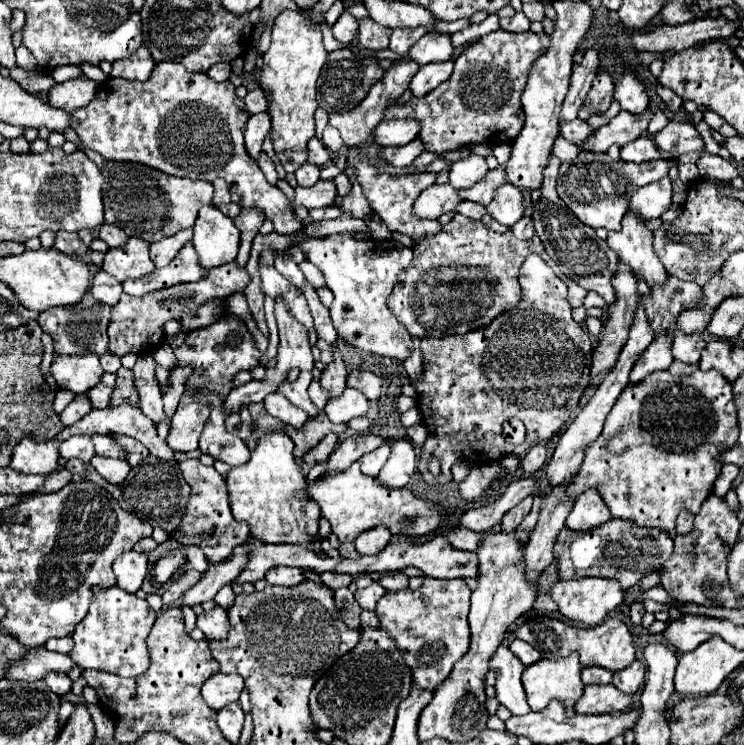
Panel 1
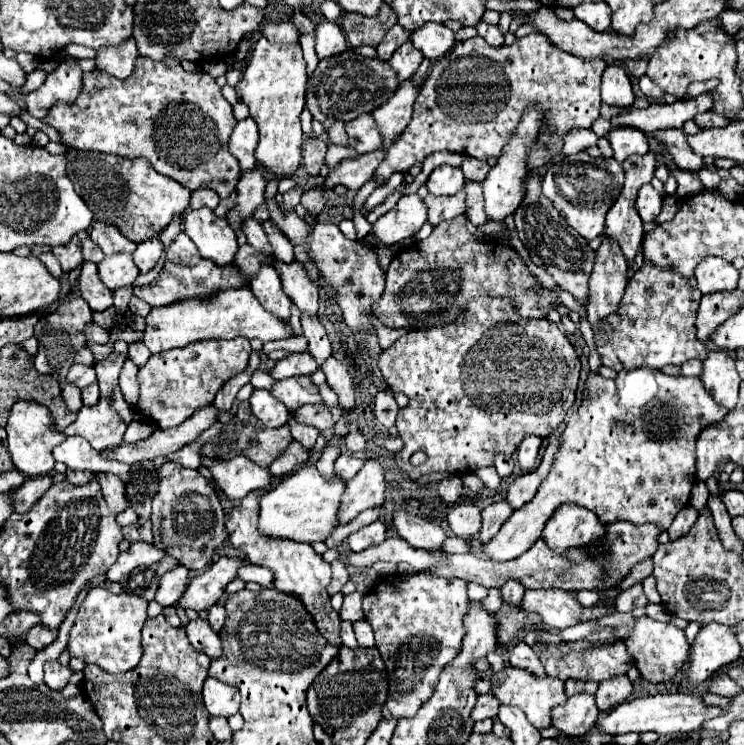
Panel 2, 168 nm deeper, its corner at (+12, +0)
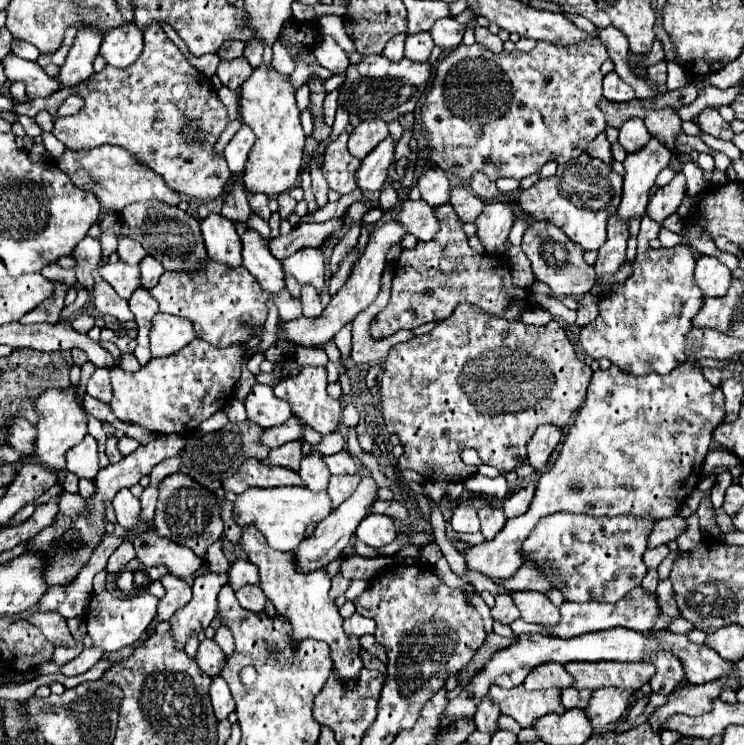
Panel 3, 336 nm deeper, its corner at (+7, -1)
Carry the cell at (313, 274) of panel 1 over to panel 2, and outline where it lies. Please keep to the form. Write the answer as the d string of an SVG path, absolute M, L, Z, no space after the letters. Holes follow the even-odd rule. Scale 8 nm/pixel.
M262 222L264 232L268 234L268 240L272 240L272 250L276 254L278 260L284 262L294 262L294 252L292 252L292 244L288 244L288 238L284 238L284 234L280 234L280 230L276 230L276 226L272 226L272 222Z

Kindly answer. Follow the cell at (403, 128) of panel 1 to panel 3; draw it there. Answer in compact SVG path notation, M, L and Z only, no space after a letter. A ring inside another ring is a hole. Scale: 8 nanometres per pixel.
M383 119L361 121L349 137L349 153L357 159L365 159L365 155L369 155L377 147L377 143L385 139L385 135L389 135L389 131Z

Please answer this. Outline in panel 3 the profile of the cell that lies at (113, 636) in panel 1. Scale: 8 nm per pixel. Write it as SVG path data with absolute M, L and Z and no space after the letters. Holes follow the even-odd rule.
M109 591L93 595L86 612L86 614L92 615L85 615L87 635L93 639L93 645L103 649L105 653L117 651L125 645L133 645L141 637L141 633L147 629L147 625L153 621L153 617L157 613L157 601L159 599L149 593L129 597L129 599L117 599Z

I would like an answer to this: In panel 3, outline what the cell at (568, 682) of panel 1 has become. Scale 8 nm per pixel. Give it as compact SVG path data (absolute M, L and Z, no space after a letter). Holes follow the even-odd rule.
M493 685L489 689L489 699L497 701L501 713L511 715L521 727L533 727L533 723L547 713L565 713L559 687L545 691L529 691L523 685L517 685L513 689Z

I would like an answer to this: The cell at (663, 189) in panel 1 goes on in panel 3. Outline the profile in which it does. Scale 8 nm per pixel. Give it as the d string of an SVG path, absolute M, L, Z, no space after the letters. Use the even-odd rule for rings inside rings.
M677 173L675 179L665 185L659 187L651 197L649 197L649 205L647 205L647 215L657 221L663 223L663 219L667 219L669 215L673 215L677 211L677 207L681 205L681 199L685 195L685 177L683 173Z

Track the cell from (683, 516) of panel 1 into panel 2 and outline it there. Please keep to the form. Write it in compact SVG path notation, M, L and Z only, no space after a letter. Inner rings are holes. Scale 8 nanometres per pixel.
M684 506L684 510L680 510L680 514L674 518L672 526L668 528L670 540L676 540L676 538L688 534L688 530L694 526L696 518L698 518L698 512L692 506Z

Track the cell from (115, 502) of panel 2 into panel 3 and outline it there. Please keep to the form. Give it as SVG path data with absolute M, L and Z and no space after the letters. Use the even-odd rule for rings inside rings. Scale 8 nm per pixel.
M129 489L117 491L117 495L115 495L115 499L113 499L113 507L115 507L117 523L119 523L123 529L131 529L133 525L141 525L141 523L139 523L141 503L139 503L139 499L137 499Z

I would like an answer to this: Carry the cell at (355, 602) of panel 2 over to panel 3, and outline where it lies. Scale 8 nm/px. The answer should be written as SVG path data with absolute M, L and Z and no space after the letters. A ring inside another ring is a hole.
M353 613L351 617L347 617L343 621L343 627L349 635L365 635L365 633L375 633L375 621L373 619L367 619L367 617L361 617L359 613Z

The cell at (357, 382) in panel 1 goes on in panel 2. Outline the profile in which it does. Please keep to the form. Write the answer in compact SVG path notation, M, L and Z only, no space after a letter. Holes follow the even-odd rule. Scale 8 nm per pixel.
M328 358L328 362L324 362L320 370L326 374L328 386L340 396L340 406L344 410L352 410L354 408L354 386L352 386L352 378L348 370L342 364L338 364L336 358Z

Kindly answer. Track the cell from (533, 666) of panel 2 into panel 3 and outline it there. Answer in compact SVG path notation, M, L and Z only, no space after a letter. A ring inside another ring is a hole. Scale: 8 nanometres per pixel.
M543 663L529 671L523 685L527 689L549 689L549 687L571 687L573 677L563 669L561 663Z

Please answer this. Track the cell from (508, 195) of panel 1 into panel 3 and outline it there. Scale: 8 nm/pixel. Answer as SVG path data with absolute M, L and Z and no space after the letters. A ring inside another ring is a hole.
M453 187L451 189L451 205L455 207L461 221L475 223L475 219L483 211L485 201L481 197L477 197L477 195L473 195L471 191L467 191L465 187Z

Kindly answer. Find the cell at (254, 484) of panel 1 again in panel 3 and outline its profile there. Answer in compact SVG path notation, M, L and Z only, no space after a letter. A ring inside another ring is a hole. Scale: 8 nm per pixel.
M247 525L241 531L239 539L241 549L247 553L249 561L259 567L261 575L261 589L271 599L279 615L285 615L289 623L293 625L293 639L321 639L329 643L333 669L337 671L337 677L341 681L357 679L357 671L363 667L359 659L359 641L357 637L349 637L343 629L343 617L339 615L339 609L335 601L329 597L331 589L331 577L325 567L319 567L315 571L303 571L297 565L297 557L293 551L275 551L267 545L265 537L257 531L255 525Z

